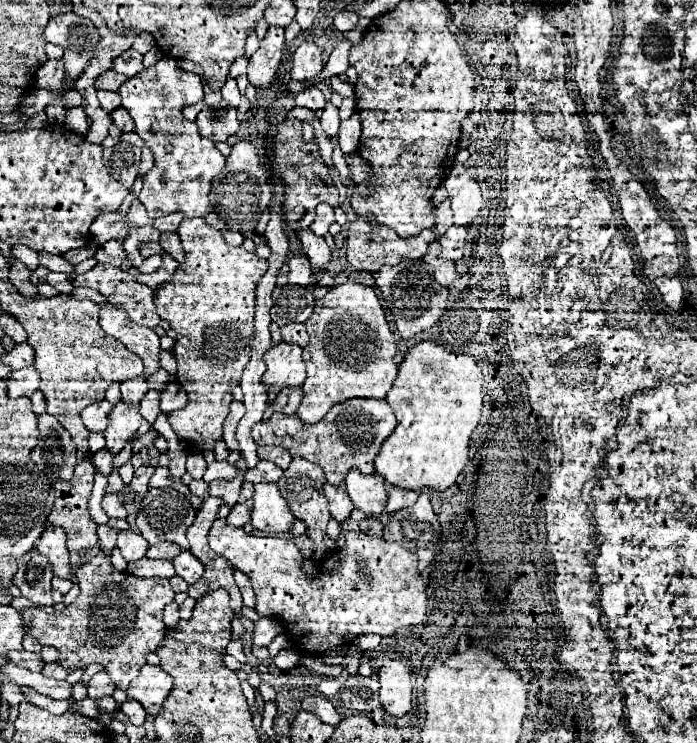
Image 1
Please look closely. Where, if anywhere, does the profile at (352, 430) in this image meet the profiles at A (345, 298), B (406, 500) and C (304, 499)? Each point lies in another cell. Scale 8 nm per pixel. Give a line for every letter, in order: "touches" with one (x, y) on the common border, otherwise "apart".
A: touches (333, 407)
B: apart
C: touches (315, 463)

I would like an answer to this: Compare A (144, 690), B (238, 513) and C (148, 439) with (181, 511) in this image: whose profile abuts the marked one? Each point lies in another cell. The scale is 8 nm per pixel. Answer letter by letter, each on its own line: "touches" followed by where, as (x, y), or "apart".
A: apart
B: apart
C: apart

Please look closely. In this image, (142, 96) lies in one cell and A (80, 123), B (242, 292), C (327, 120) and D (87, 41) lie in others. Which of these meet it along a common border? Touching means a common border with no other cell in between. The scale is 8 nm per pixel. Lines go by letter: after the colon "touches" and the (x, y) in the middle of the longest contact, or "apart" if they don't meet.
A: apart
B: touches (194, 217)
C: apart
D: apart

